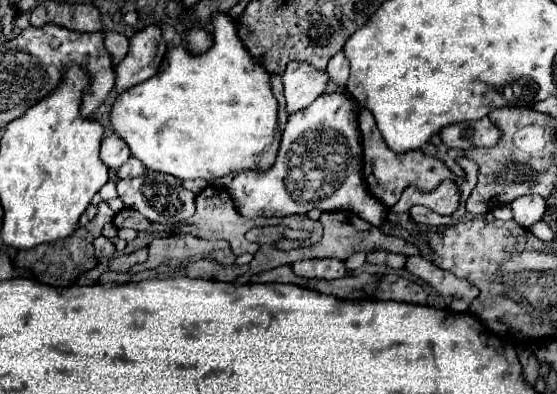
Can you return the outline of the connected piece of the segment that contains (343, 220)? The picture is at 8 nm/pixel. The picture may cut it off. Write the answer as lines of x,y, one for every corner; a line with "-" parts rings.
323,212
319,220
323,220
323,240
319,240
319,244
315,244
315,248
307,248
307,252
303,252
303,256
307,256
307,260
311,260
311,258
347,260
355,252
365,252
367,254
367,252
373,252
373,250
385,250
385,252
395,252
395,254
405,254
405,256
417,254
415,246
407,244
401,238
383,234
379,228
367,224
363,218
355,216
353,212

